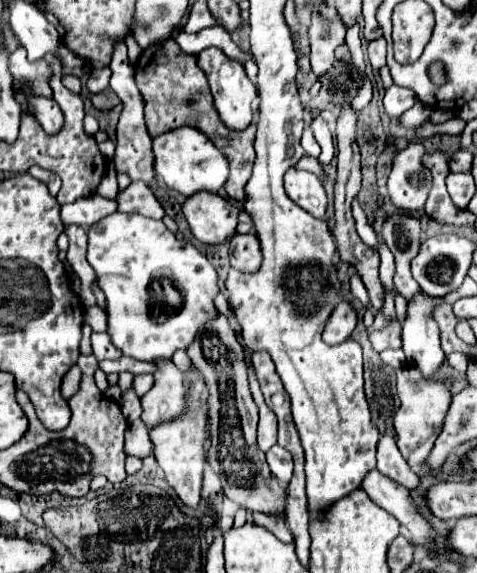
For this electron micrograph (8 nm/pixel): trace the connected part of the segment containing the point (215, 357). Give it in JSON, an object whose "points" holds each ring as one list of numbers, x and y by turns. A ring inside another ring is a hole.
{"points":[[218,314,208,322,208,326,196,334,196,342,188,346,186,354,192,358,192,364,204,374,206,386,208,386,208,416,210,416,210,446,208,446,208,464,212,470,220,476,224,496,228,496,232,502,238,502,250,512,284,512,284,490,278,486,278,482,270,476,270,468,266,464,264,452,256,444,256,424,258,424,258,408,252,400,250,386,248,386,248,368,244,362,242,346,236,340,236,334,232,332,228,318,224,314]]}

